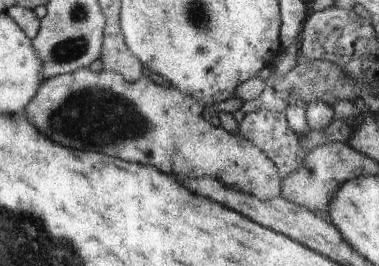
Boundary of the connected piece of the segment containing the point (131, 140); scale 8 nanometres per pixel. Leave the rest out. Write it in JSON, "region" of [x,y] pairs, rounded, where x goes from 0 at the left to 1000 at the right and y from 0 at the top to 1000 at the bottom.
{"region":[[[227,252],[185,278],[116,297],[63,429],[111,511],[127,511],[127,526],[206,571],[269,571],[332,609],[401,617],[433,654],[517,673],[559,662],[562,673],[580,677],[591,699],[633,714],[644,729],[665,729],[681,752],[744,741],[744,684],[720,602],[702,590],[660,526],[631,511],[631,500],[602,496],[541,451],[533,436],[541,402],[538,383],[512,376],[449,316],[422,320],[391,282],[338,308],[311,271],[259,271]]]}

